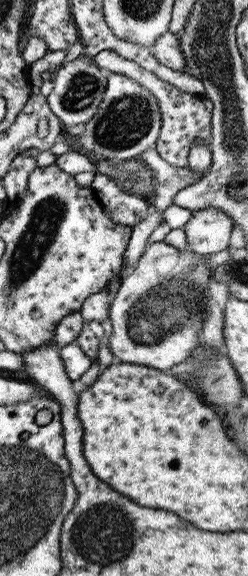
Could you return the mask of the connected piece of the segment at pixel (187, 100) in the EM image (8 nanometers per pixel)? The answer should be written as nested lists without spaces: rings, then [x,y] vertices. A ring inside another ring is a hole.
[[[100,51],[91,57],[92,62],[96,64],[100,71],[108,74],[122,74],[126,78],[130,78],[141,88],[144,88],[150,95],[156,99],[158,110],[160,110],[160,130],[157,136],[154,150],[162,160],[174,167],[186,167],[186,159],[188,159],[188,149],[192,143],[196,141],[204,141],[204,145],[210,142],[210,119],[212,114],[212,103],[206,99],[204,95],[200,97],[192,97],[190,94],[178,91],[166,82],[156,78],[154,74],[142,70],[138,64],[130,62],[112,51]]]

